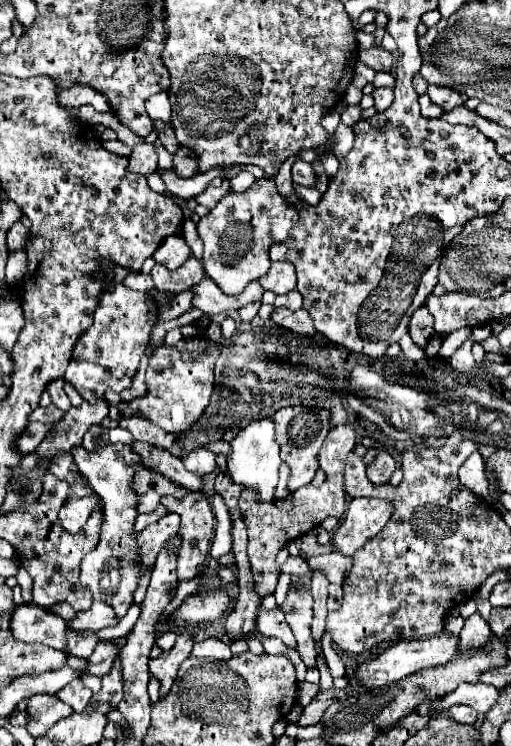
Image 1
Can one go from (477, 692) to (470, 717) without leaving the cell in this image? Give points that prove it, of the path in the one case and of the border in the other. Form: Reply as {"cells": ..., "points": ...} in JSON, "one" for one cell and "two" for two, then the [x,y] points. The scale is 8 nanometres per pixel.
{"cells":"two","points":[[450,710],[452,706],[463,704],[472,707],[473,709],[475,709],[475,711],[478,711],[478,713]]}

